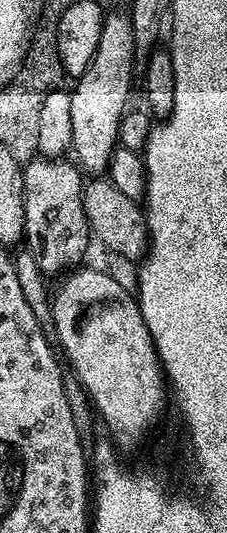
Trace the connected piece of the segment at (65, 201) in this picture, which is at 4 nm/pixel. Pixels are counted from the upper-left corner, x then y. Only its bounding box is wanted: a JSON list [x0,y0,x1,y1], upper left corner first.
[22,158,92,277]

